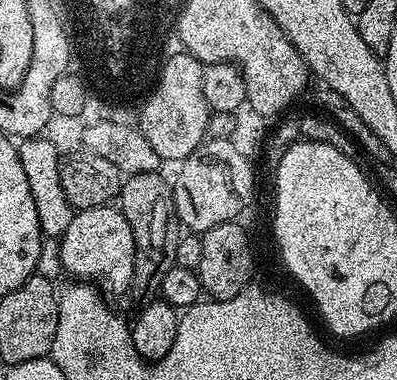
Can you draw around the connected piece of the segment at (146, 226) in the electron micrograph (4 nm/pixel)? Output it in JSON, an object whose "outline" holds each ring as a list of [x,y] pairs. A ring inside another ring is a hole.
{"outline":[[[146,172],[127,176],[122,181],[117,197],[117,207],[125,214],[135,239],[135,269],[131,279],[129,297],[135,306],[152,304],[159,296],[161,278],[175,267],[176,233],[171,233],[171,223],[176,223],[175,193],[172,185],[162,180],[159,172]]]}

